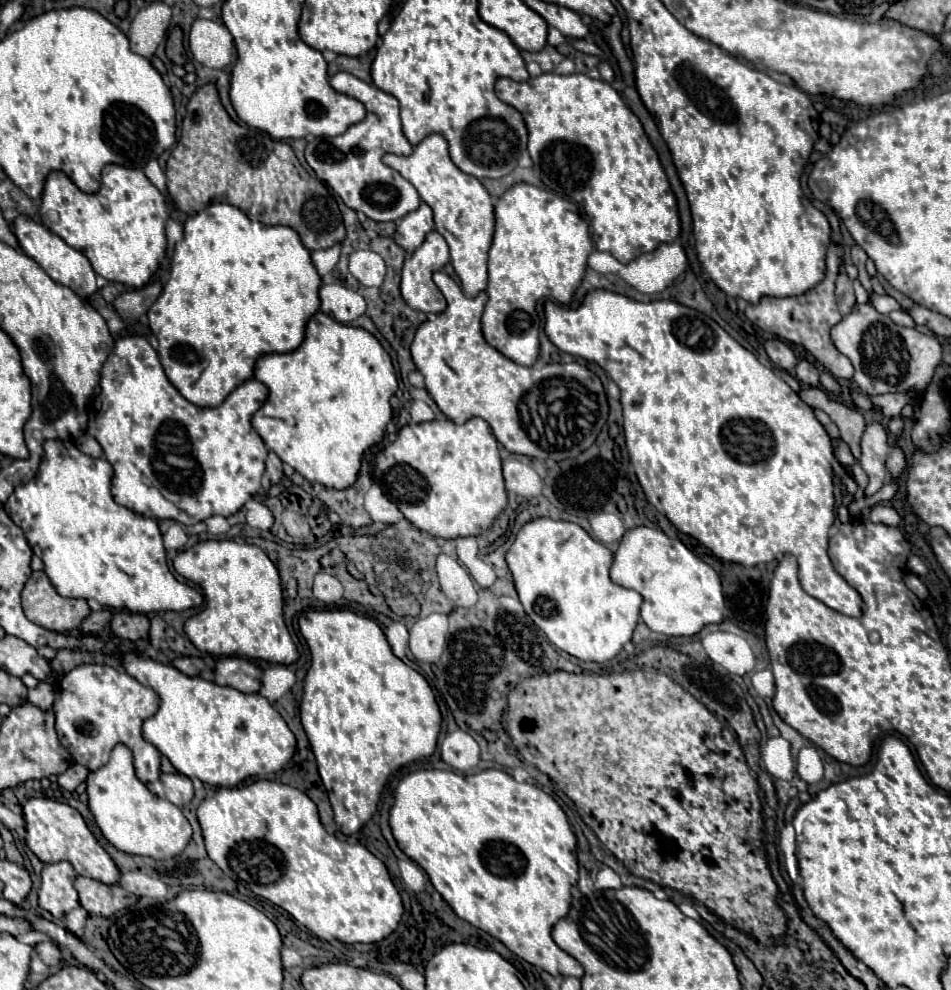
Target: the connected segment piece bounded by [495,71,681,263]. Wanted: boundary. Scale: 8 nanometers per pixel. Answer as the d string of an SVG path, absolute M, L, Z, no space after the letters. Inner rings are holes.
M551 71L541 73L539 77L531 77L523 83L513 79L499 79L495 83L495 91L497 97L513 105L527 123L529 155L533 159L535 175L541 177L541 181L551 191L579 203L585 209L593 225L591 237L599 251L607 251L617 261L629 263L641 253L649 253L661 243L673 243L679 237L681 223L677 199L661 167L659 155L645 135L637 115L607 81L599 81L583 73L559 75Z

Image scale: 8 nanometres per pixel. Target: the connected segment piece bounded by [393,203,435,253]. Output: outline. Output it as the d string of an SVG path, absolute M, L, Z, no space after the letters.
M421 203L421 207L417 211L405 215L401 221L397 221L397 231L395 231L393 239L405 251L413 253L425 241L427 233L433 229L435 229L433 211L427 203Z

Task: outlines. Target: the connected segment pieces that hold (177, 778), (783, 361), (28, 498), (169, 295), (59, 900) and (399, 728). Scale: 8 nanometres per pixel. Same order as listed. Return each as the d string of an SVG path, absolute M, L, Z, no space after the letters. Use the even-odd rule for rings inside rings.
M161 773L159 779L147 785L148 789L158 797L169 799L177 807L185 807L193 799L191 779L181 773Z
M779 339L767 341L767 343L765 343L765 351L767 351L769 359L771 359L777 367L781 367L781 369L785 369L785 371L791 371L791 369L797 365L797 357L795 357L795 353L791 351L791 347L785 345L785 343L779 341Z
M45 441L43 459L37 475L15 489L7 499L5 511L17 527L23 529L33 553L43 561L51 585L63 597L97 599L103 607L129 609L131 613L159 613L159 611L185 611L199 607L203 595L187 583L177 581L167 567L161 531L155 519L135 515L127 507L115 503L111 494L113 467L103 457L89 457L69 441Z
M211 203L207 209L203 209L201 213L189 217L185 221L185 235L183 239L175 245L173 251L173 267L171 267L171 275L167 285L163 287L163 293L159 295L159 299L149 307L149 327L155 333L157 341L159 341L159 357L163 363L163 369L169 377L169 381L177 387L177 391L191 401L197 407L217 407L225 401L225 397L237 389L243 381L253 377L253 365L261 355L267 353L289 353L295 351L303 339L305 339L305 327L307 321L319 311L321 301L319 301L319 287L321 287L321 277L311 261L311 251L305 249L305 245L301 243L301 237L295 229L289 227L271 227L271 225L263 225L263 223L255 223L251 221L241 209L229 205L229 203Z
M69 861L45 865L41 871L39 907L49 911L55 919L65 917L71 909L79 907L73 881L75 881L75 869Z
M311 609L301 613L299 629L311 651L311 667L305 677L303 701L299 708L301 723L311 743L319 775L329 793L335 823L341 833L353 835L377 811L381 791L393 769L429 757L435 751L441 713L425 677L393 655L383 629L375 621L345 609Z

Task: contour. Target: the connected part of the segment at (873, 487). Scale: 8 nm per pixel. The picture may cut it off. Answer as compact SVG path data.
M879 423L867 425L863 439L861 439L861 449L863 449L863 455L859 459L859 465L863 467L863 471L869 477L869 485L865 489L865 495L871 497L887 481L885 459L889 455L889 445L887 445L887 433Z

